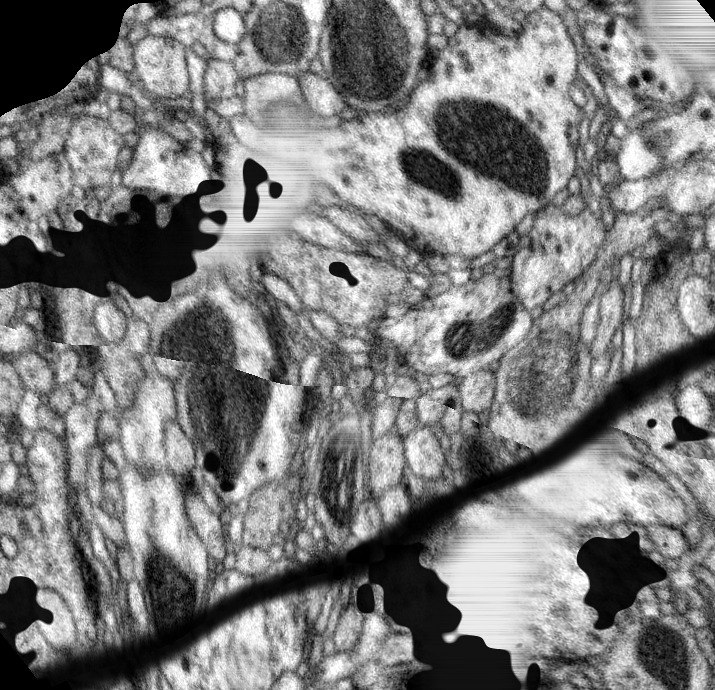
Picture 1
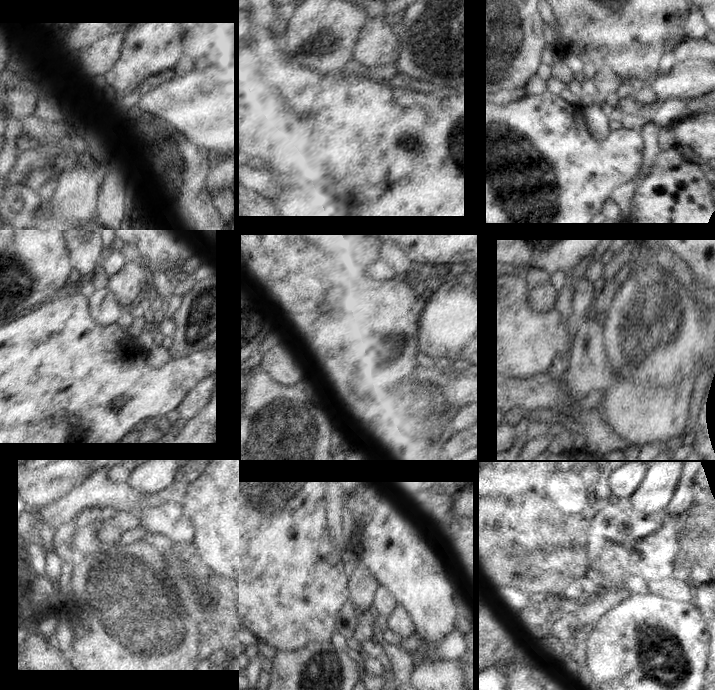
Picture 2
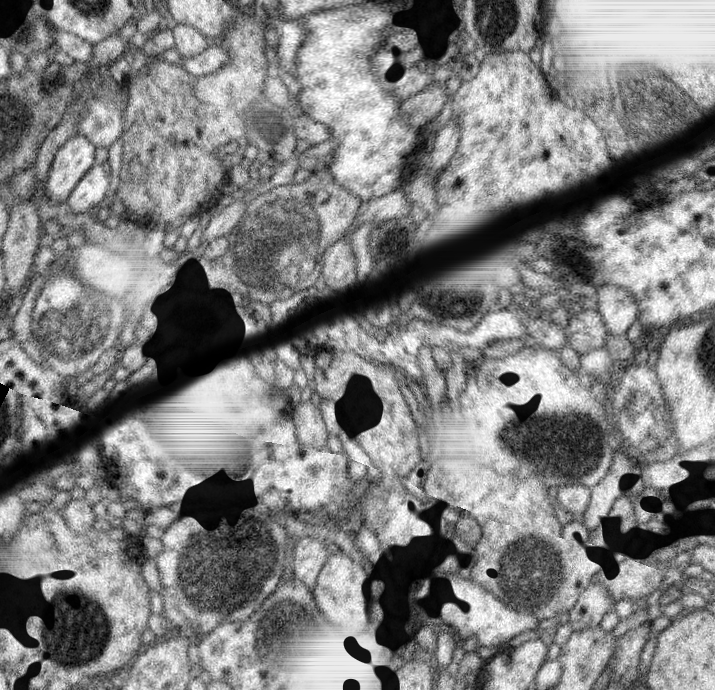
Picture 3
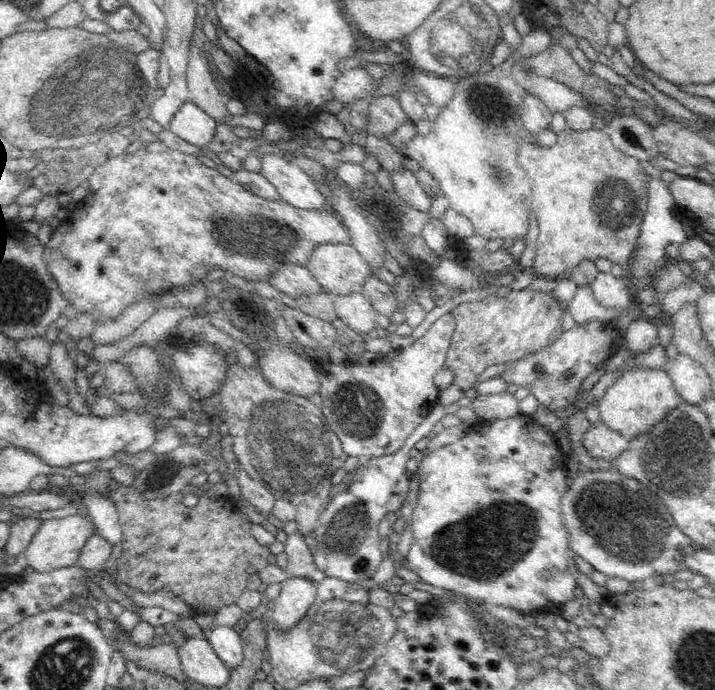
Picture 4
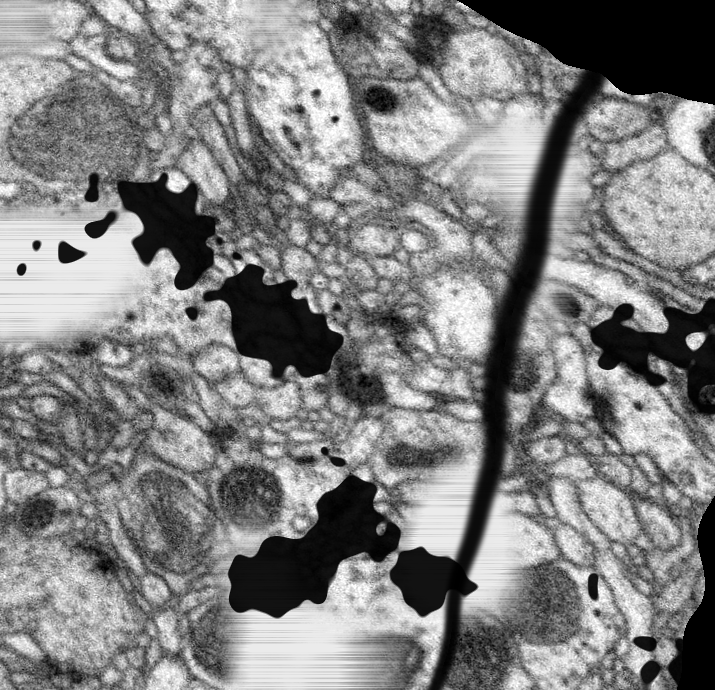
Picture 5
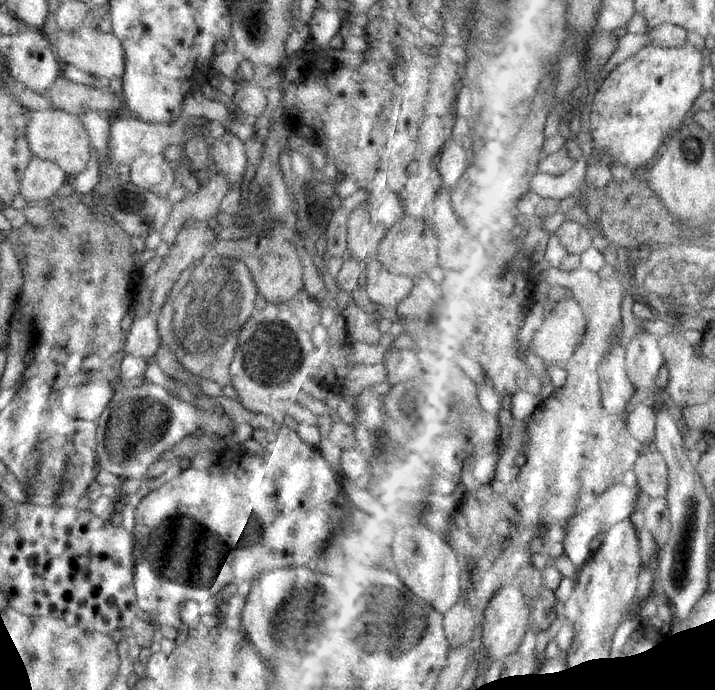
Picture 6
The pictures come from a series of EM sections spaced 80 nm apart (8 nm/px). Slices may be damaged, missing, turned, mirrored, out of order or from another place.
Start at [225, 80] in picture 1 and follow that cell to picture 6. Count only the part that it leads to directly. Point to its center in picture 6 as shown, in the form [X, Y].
[459, 623]

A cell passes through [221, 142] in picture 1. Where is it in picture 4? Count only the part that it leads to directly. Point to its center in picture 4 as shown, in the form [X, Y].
[556, 374]

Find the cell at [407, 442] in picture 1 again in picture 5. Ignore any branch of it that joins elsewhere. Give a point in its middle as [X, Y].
[212, 363]

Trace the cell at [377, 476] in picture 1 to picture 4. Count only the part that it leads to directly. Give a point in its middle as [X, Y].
[340, 267]

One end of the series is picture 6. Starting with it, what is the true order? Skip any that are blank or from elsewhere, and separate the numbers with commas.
6, 5, 4, 3, 2, 1

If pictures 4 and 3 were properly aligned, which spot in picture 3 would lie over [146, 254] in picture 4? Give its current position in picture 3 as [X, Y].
[494, 150]

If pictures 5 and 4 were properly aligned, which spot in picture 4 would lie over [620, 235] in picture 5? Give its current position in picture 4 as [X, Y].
[645, 62]

